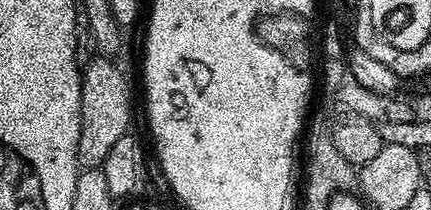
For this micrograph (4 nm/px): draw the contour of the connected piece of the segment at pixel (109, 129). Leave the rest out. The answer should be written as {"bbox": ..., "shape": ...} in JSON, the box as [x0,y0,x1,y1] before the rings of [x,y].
{"bbox":[77,56,132,169],"shape":[[[97,56],[83,67],[81,84],[81,128],[77,162],[81,169],[99,169],[112,146],[129,131],[132,92],[121,70],[109,57]]]}

